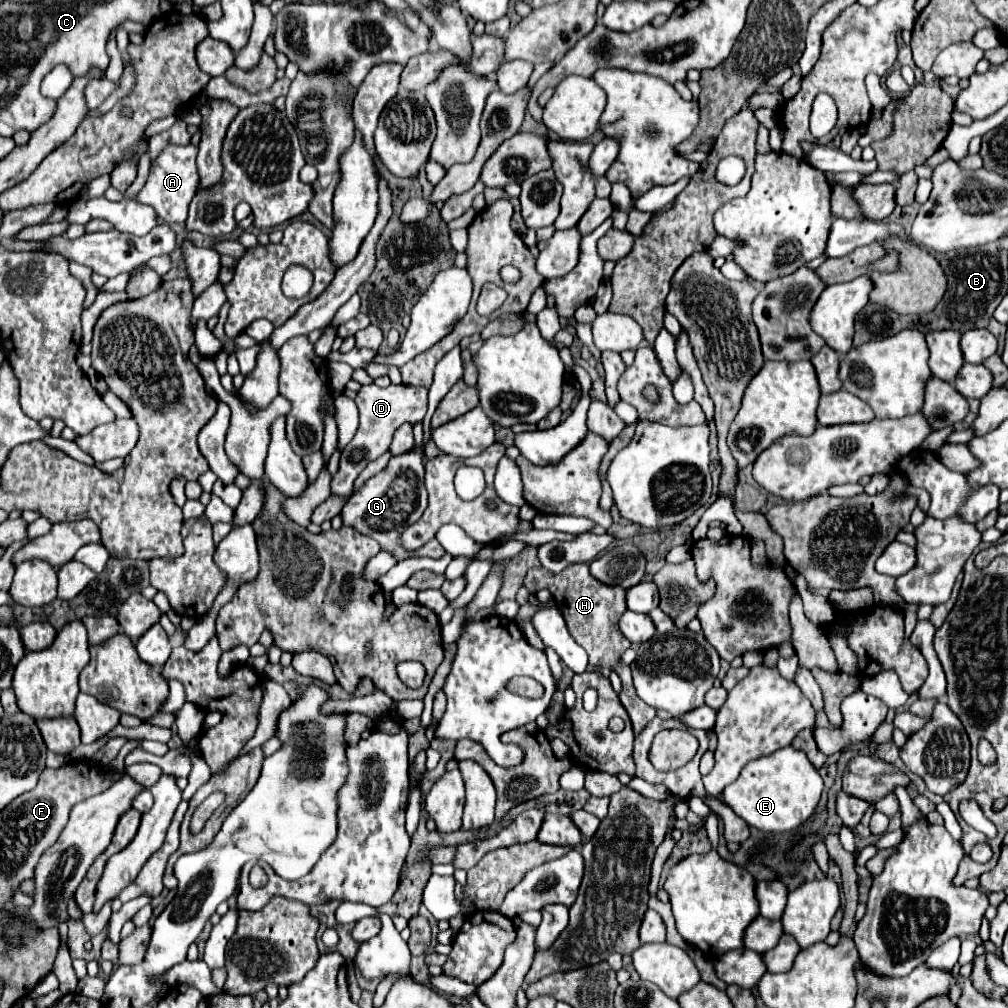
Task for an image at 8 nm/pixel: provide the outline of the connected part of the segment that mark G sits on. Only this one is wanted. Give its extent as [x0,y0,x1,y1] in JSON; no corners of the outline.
[340,422,446,560]

